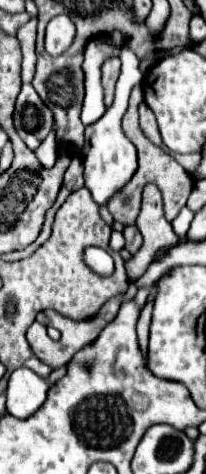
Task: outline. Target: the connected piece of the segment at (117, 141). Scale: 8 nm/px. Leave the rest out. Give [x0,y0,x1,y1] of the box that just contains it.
[81,45,143,205]

